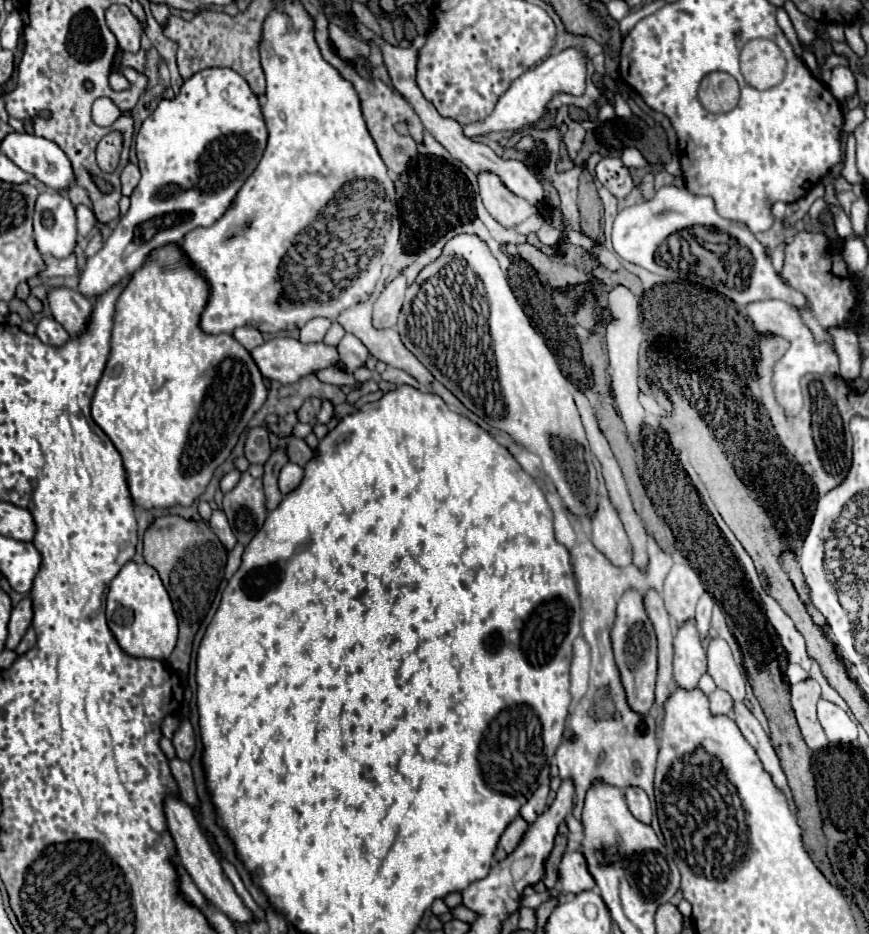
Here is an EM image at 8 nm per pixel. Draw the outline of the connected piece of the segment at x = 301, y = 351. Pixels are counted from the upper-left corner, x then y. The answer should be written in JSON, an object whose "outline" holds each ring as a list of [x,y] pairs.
{"outline":[[[272,338],[272,340],[264,342],[262,346],[254,348],[250,354],[252,354],[254,362],[258,364],[262,376],[270,378],[270,380],[278,380],[280,384],[298,382],[300,378],[304,378],[308,374],[316,374],[318,370],[336,366],[336,362],[338,362],[338,350],[334,346],[326,346],[322,342],[302,344],[300,340],[294,340],[294,338]]]}

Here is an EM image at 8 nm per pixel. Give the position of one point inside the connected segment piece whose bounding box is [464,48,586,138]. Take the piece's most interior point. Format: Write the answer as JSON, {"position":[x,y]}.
{"position":[523,103]}

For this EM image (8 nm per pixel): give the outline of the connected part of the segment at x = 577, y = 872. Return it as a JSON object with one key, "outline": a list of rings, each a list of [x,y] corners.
{"outline":[[[566,852],[562,856],[560,888],[564,894],[580,894],[580,892],[596,888],[582,852]]]}

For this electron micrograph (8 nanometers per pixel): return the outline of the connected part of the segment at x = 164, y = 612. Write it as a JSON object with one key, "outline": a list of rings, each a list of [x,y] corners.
{"outline":[[[128,562],[112,580],[106,604],[108,626],[124,652],[128,652],[130,656],[156,658],[162,662],[170,658],[178,638],[178,618],[172,600],[152,566]]]}

